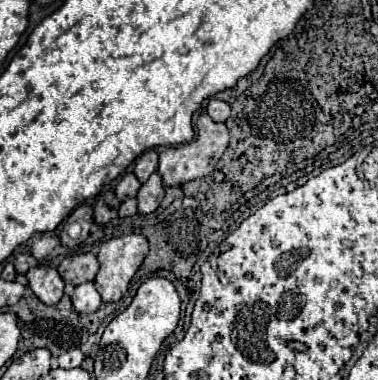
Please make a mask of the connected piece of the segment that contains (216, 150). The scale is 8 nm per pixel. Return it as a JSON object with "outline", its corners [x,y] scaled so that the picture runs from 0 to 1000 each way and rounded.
{"outline":[[[532,300],[521,316],[521,358],[495,374],[495,379],[474,379],[463,389],[442,389],[437,400],[421,405],[421,458],[431,468],[437,489],[463,489],[463,484],[484,484],[516,468],[537,468],[548,458],[558,458],[569,447],[569,432],[579,426],[579,416],[590,411],[595,389],[606,379],[606,353],[601,353],[601,332],[590,321],[569,321],[558,316],[548,300]]]}

